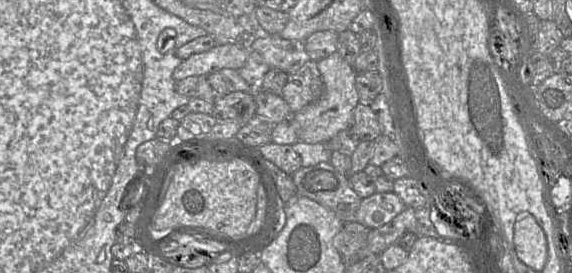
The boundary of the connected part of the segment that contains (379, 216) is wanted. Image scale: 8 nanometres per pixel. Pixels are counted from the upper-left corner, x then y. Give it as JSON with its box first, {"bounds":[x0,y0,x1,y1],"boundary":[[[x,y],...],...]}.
{"bounds":[356,193,406,229],"boundary":[[[378,193],[361,200],[356,212],[356,222],[368,229],[379,228],[392,221],[406,205],[394,193]]]}

